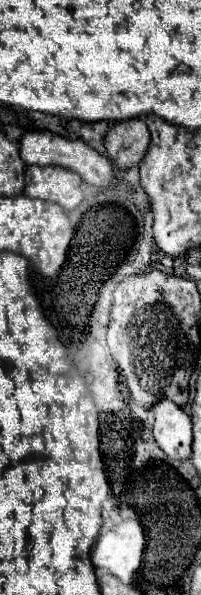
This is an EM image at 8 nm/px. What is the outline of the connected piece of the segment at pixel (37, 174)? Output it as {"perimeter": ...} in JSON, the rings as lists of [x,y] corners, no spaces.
{"perimeter":[[[27,166],[25,190],[27,198],[39,198],[59,204],[63,210],[73,210],[83,200],[79,188],[81,176],[61,166]]]}

